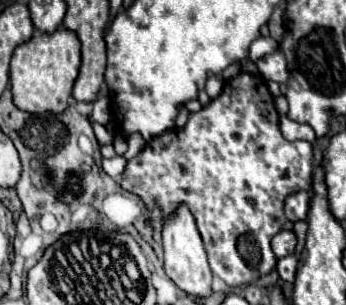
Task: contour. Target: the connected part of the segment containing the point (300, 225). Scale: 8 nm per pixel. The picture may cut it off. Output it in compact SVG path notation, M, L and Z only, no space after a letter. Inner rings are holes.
M295 221L295 223L293 223L293 231L295 231L295 235L297 235L297 253L301 253L301 249L305 247L307 221Z

